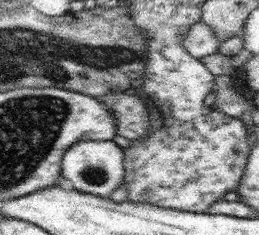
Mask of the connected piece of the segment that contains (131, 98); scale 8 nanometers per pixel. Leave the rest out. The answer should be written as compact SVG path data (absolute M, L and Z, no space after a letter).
M110 92L98 99L113 110L117 122L117 134L131 141L141 141L149 137L149 129L151 129L149 110L139 95Z

